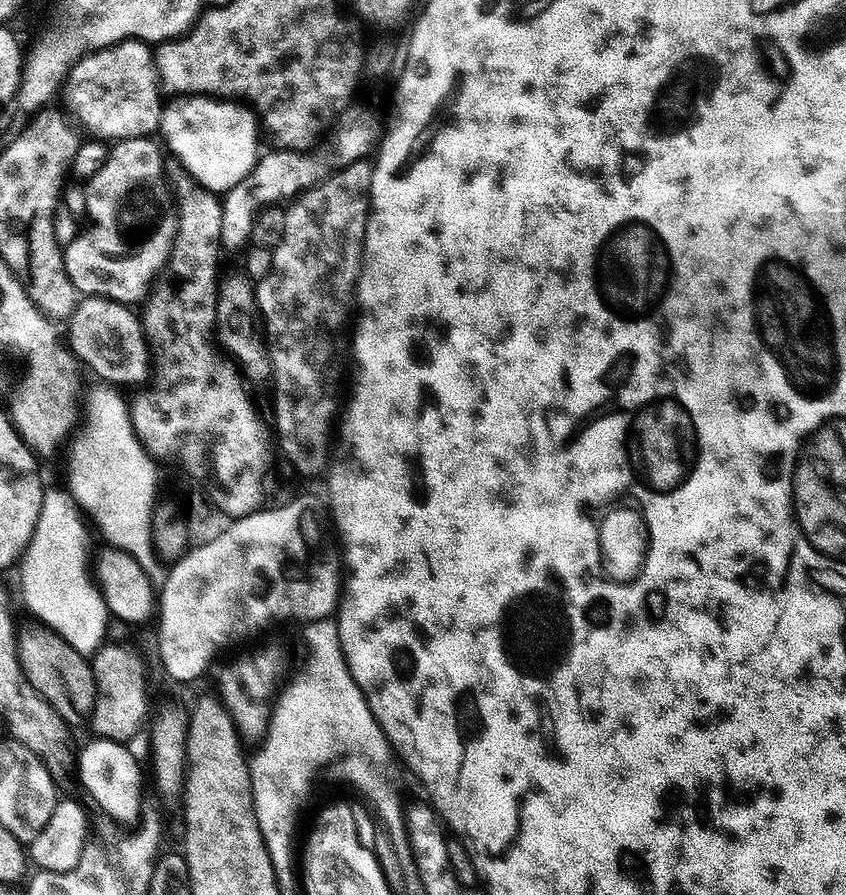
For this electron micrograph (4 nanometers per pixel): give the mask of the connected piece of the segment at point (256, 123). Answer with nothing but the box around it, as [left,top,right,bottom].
[159,95,262,194]

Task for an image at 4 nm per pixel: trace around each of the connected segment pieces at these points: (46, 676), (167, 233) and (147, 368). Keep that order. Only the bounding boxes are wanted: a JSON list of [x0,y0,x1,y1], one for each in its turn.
[[19,624,96,726],[84,136,180,277],[66,296,154,386]]

